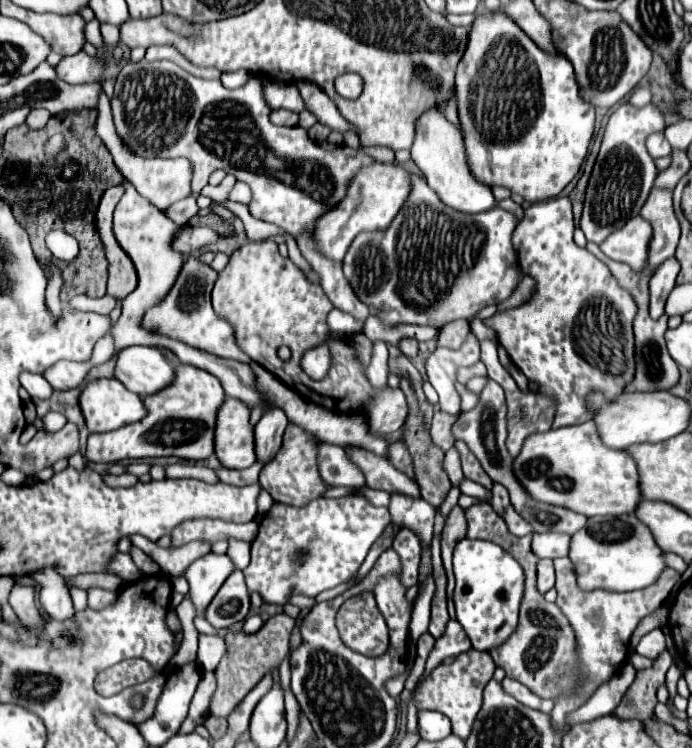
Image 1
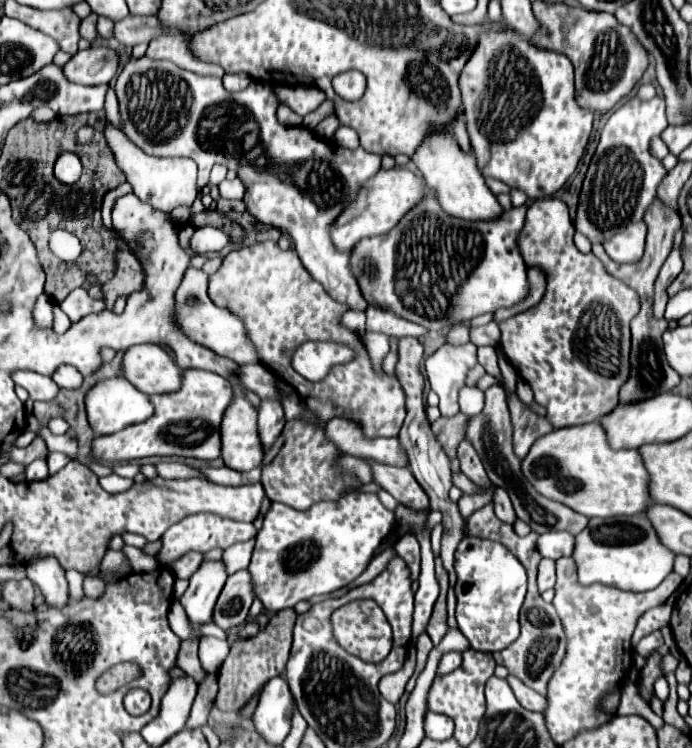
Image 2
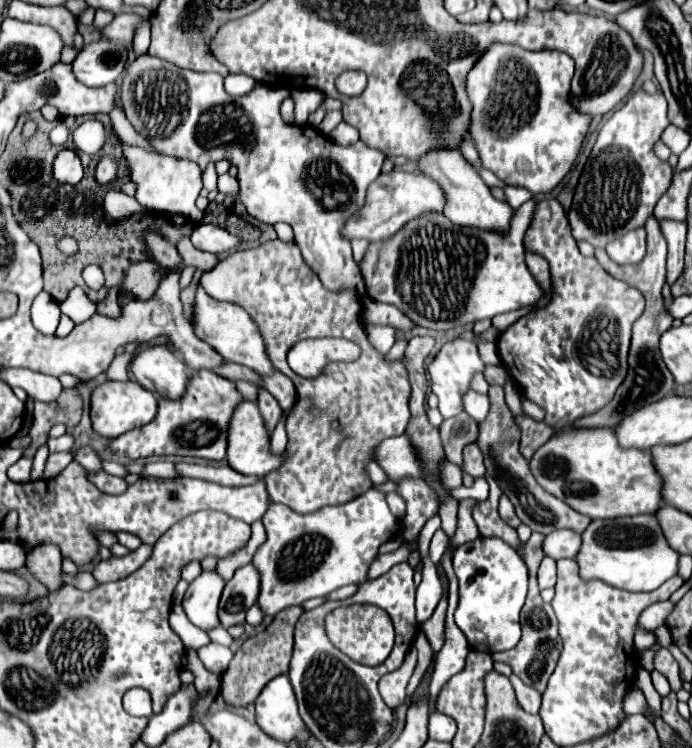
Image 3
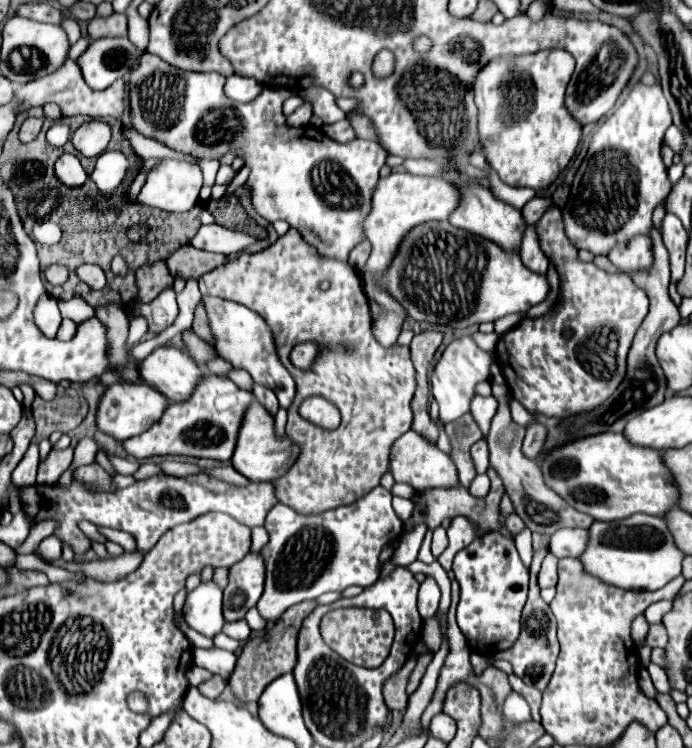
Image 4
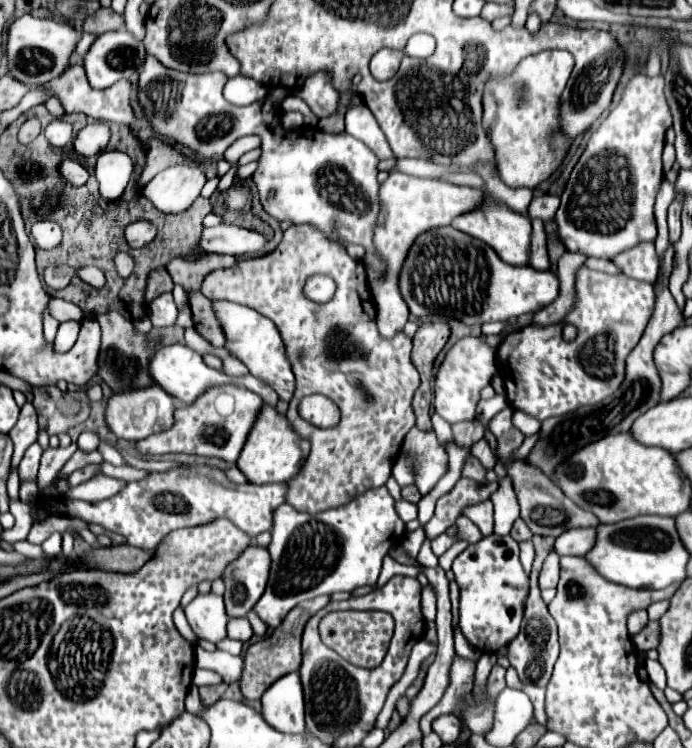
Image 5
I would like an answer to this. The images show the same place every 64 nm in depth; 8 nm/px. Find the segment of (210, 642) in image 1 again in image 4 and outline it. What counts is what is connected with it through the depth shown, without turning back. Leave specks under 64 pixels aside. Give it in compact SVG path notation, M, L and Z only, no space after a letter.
M200 648L200 650L192 650L192 658L194 658L194 664L212 672L212 674L218 674L222 676L224 680L230 678L232 670L234 670L234 664L236 664L236 654L228 652L228 650L222 650L222 648Z

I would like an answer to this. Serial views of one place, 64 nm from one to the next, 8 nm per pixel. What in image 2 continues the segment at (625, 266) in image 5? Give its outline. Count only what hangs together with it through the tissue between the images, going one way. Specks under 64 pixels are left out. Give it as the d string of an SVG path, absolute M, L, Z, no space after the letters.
M640 220L638 224L630 224L630 228L606 240L604 250L614 262L634 264L644 254L644 242L646 242L646 224Z

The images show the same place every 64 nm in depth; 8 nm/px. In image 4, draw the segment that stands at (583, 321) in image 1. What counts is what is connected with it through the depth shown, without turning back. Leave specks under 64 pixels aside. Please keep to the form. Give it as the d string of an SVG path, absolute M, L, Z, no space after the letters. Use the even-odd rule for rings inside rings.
M550 206L550 208L544 212L544 216L536 222L536 234L538 234L538 242L540 242L542 252L554 262L556 272L558 272L558 276L560 276L560 298L558 298L558 304L556 304L550 312L546 312L544 316L540 316L540 318L524 318L518 326L514 326L512 330L508 330L504 336L500 336L500 340L498 340L498 344L496 344L496 364L500 364L500 368L502 368L502 374L504 374L506 382L508 382L510 394L512 394L528 412L540 412L540 414L544 414L544 416L556 416L556 418L574 416L574 414L578 414L578 412L594 410L596 406L600 406L602 402L606 402L606 400L614 394L614 390L620 386L620 382L622 382L622 378L624 378L624 374L626 374L626 354L628 354L628 350L630 350L632 338L634 338L634 334L636 334L636 330L638 330L638 326L640 326L640 322L642 322L644 316L648 314L648 296L646 296L646 292L640 290L626 274L624 274L624 276L622 276L622 274L608 274L608 272L600 270L598 266L594 266L592 262L582 262L582 260L578 260L578 250L574 248L574 244L570 244L566 232L564 232L562 212L560 212L558 206ZM564 330L572 330L574 334L572 334L570 338L566 338L566 336L564 336Z

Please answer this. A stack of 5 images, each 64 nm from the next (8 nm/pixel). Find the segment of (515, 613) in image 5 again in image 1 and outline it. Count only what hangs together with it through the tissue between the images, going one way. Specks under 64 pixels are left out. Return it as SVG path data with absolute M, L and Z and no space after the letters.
M464 538L454 548L454 576L456 576L454 590L456 620L466 630L472 648L476 650L496 648L514 632L518 624L518 608L524 590L524 572L520 564L494 542Z

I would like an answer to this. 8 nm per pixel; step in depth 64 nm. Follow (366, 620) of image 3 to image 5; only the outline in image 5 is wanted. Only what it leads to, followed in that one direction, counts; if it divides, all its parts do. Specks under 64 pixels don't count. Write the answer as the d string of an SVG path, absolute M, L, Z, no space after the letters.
M330 612L320 620L320 630L322 640L328 644L328 648L338 652L344 660L354 662L362 668L374 668L382 664L386 656L386 648L394 632L394 619L386 612Z

